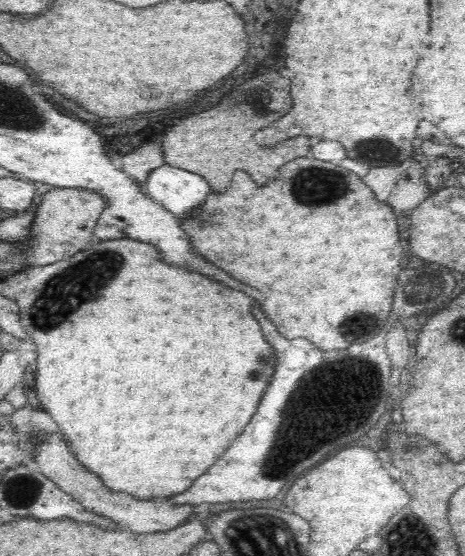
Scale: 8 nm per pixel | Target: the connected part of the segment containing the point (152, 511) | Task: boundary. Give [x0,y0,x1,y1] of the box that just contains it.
[32,428,201,534]

